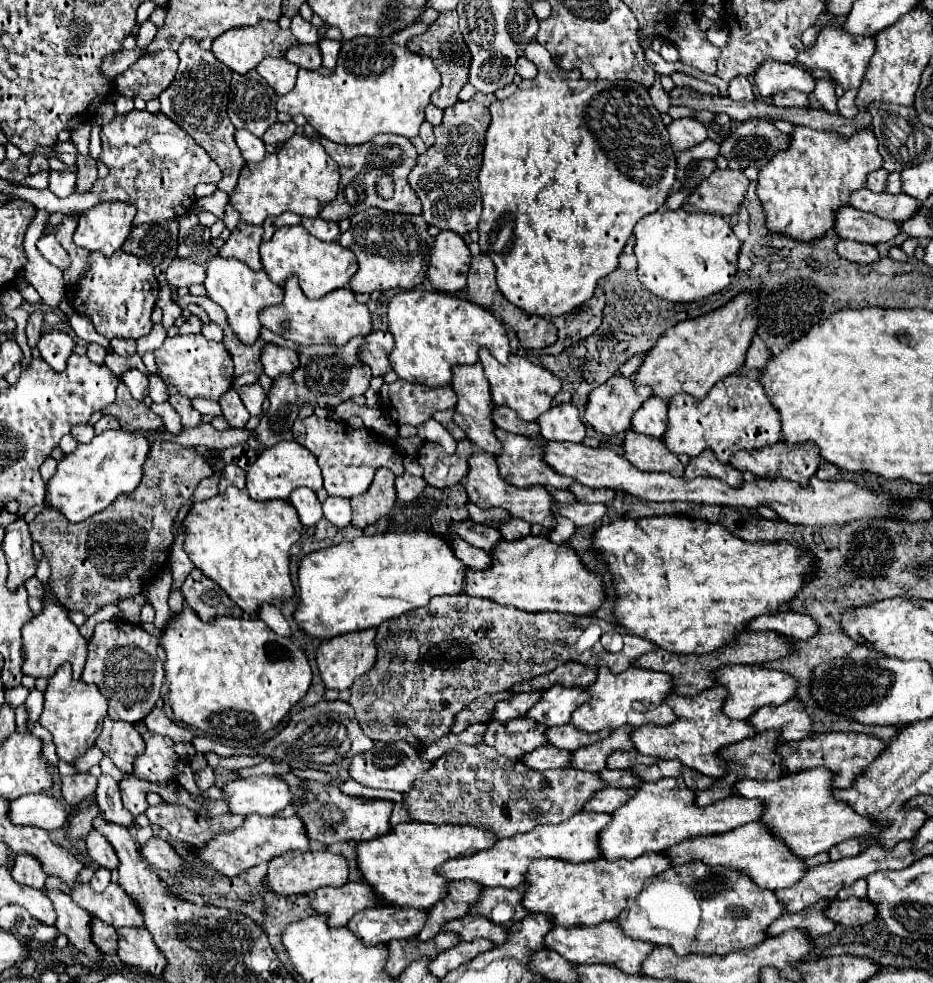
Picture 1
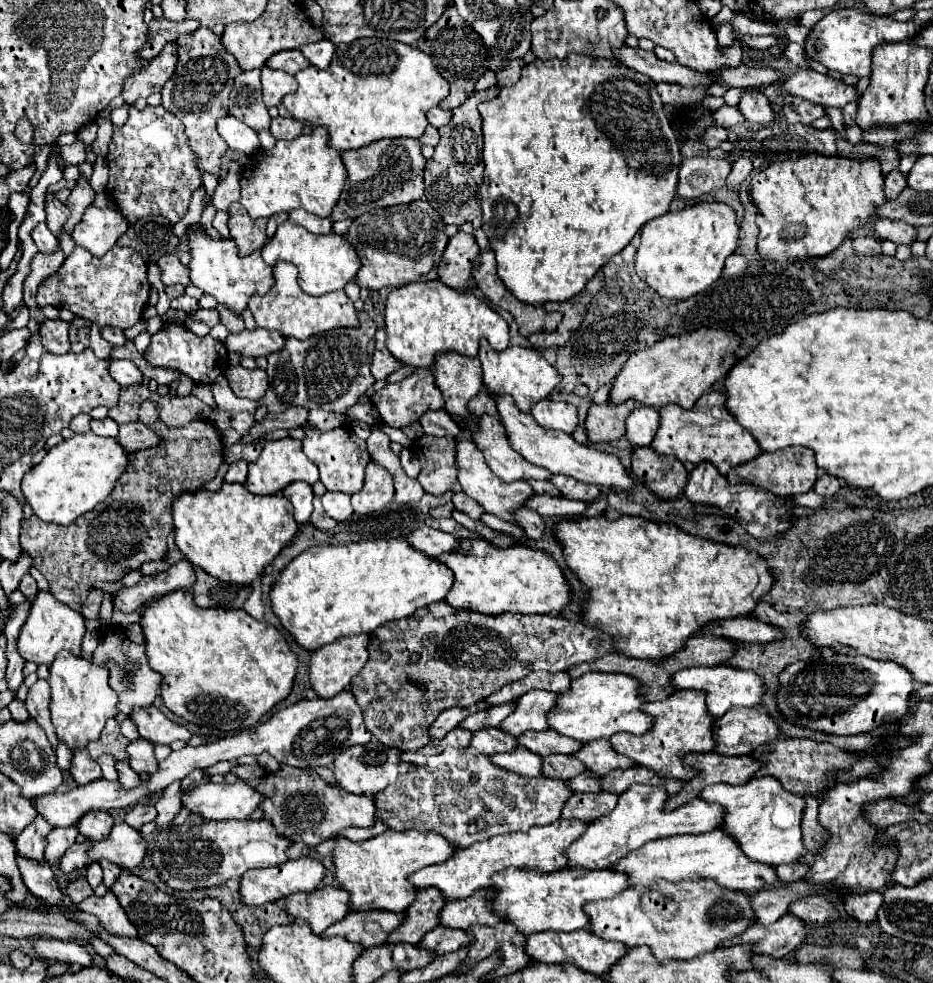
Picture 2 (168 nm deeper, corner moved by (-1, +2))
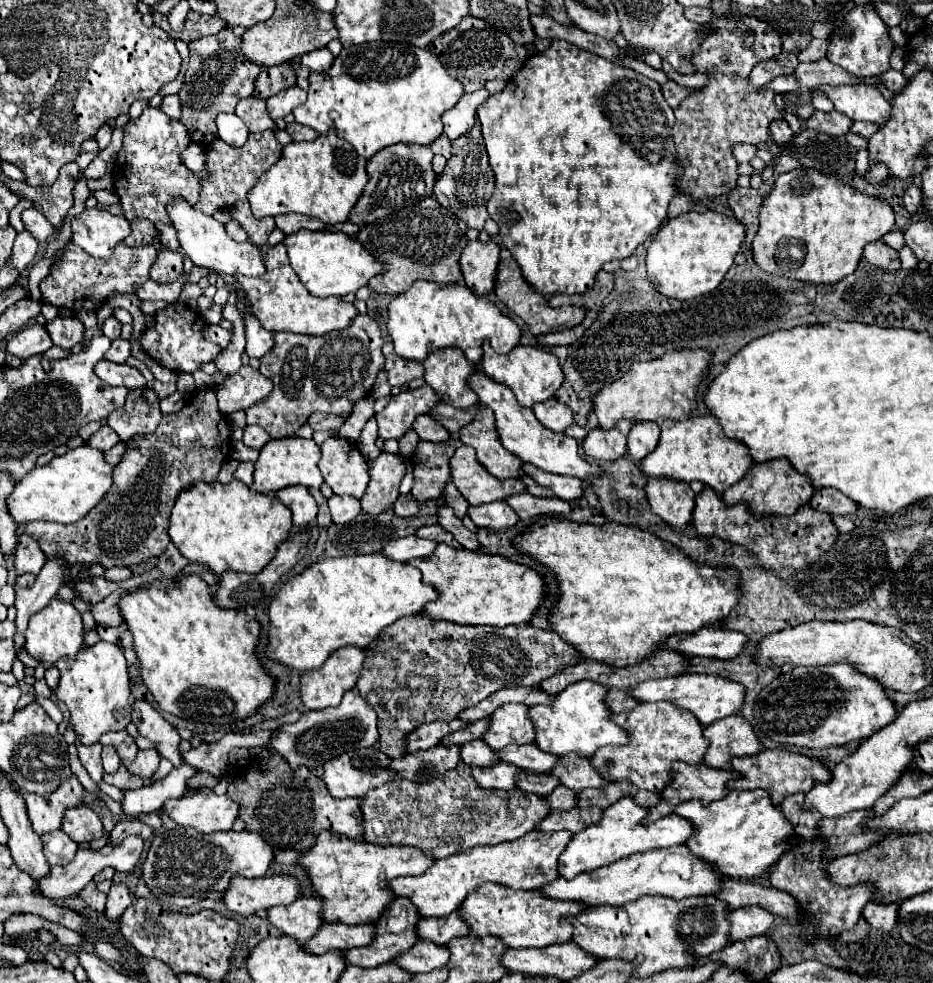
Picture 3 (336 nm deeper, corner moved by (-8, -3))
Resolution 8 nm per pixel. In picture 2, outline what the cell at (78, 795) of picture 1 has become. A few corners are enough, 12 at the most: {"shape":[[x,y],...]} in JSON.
{"shape":[[85,748],[73,750],[69,772],[77,784],[101,778]]}

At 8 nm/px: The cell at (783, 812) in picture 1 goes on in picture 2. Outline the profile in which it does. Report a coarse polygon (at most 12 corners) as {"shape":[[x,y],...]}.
{"shape":[[775,778],[705,786],[719,828],[747,858],[779,866],[807,852],[805,802]]}

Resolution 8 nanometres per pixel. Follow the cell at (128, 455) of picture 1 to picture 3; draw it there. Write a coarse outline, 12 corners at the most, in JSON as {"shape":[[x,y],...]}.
{"shape":[[86,443],[34,467],[8,497],[16,523],[76,523],[114,467]]}

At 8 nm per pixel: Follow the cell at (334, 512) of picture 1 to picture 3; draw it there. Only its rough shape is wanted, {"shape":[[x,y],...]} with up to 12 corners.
{"shape":[[332,495],[328,507],[332,521],[346,525],[360,513],[354,497]]}

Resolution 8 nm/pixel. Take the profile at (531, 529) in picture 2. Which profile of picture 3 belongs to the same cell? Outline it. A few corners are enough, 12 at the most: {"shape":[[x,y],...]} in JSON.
{"shape":[[506,501],[470,507],[478,527],[504,533],[520,521]]}

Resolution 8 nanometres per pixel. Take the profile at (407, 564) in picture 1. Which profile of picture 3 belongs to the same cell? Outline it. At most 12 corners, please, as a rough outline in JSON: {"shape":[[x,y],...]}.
{"shape":[[382,553],[274,595],[268,653],[306,673],[436,599]]}

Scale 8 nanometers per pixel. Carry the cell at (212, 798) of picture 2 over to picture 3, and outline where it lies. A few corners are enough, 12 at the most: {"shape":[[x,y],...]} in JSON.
{"shape":[[226,795],[172,799],[164,811],[204,833],[232,829],[240,805]]}

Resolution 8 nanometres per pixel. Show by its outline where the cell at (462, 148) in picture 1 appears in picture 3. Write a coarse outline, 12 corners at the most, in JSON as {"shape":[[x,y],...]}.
{"shape":[[480,123],[452,141],[434,183],[444,209],[480,231],[494,191]]}

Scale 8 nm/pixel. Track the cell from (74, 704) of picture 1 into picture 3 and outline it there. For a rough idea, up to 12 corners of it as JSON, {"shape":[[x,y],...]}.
{"shape":[[100,641],[56,661],[54,695],[84,745],[126,729],[128,663]]}

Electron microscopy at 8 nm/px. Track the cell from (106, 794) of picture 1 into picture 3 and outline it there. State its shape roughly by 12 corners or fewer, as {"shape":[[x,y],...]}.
{"shape":[[112,747],[102,749],[104,773],[116,771],[122,765]]}

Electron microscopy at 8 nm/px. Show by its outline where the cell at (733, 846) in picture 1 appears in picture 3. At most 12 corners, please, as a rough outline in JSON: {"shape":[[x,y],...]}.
{"shape":[[684,845],[558,877],[552,899],[626,905],[714,895],[724,875]]}

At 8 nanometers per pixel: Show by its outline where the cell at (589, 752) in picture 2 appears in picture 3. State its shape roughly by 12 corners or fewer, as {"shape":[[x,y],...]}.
{"shape":[[560,757],[550,773],[574,791],[608,783],[590,757]]}

